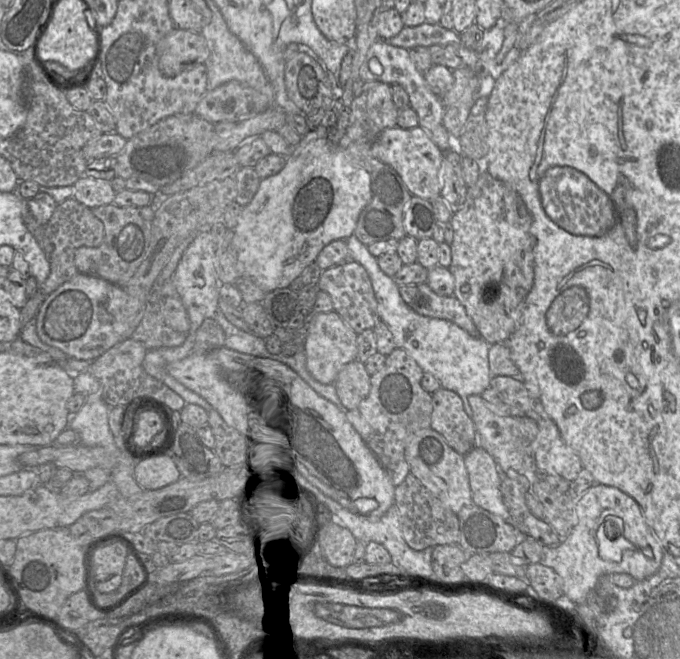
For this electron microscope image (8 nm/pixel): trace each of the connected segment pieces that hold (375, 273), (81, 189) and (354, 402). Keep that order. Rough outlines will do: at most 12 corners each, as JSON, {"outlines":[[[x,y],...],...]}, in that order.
{"outlines":[[[355,236],[350,260],[371,280],[380,321],[441,387],[481,395],[490,344],[410,309]],[[82,177],[73,198],[90,208],[113,204],[110,181]],[[357,360],[333,384],[345,411],[356,409],[371,388]]]}

